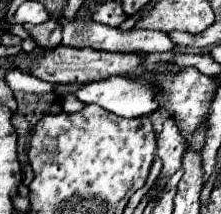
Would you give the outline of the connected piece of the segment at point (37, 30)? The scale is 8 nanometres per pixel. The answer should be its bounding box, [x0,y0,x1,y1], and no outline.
[23,20,61,48]

